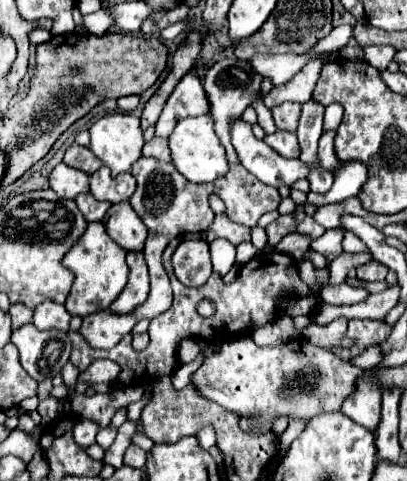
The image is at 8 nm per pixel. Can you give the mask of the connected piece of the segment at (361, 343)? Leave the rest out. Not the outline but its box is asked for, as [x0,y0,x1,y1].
[333,319,391,358]

